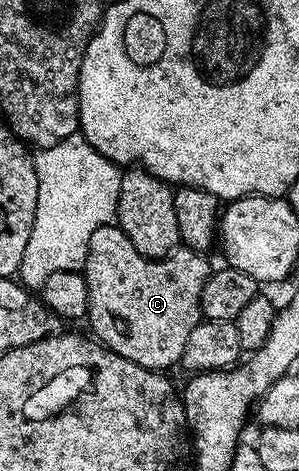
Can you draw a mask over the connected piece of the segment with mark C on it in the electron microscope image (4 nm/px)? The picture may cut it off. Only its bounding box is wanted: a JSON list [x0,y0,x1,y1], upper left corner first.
[82,225,210,373]

